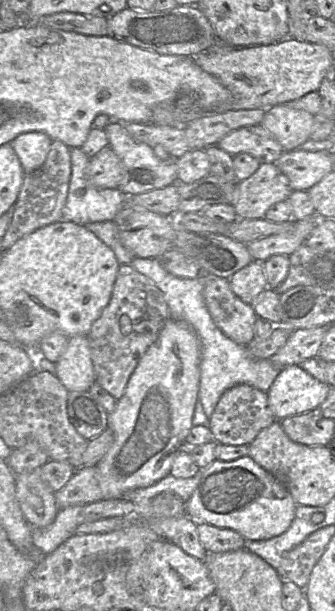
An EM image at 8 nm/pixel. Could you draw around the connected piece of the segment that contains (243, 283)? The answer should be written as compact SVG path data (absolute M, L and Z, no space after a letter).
M255 260L232 275L229 282L235 295L250 305L268 288L263 262Z

